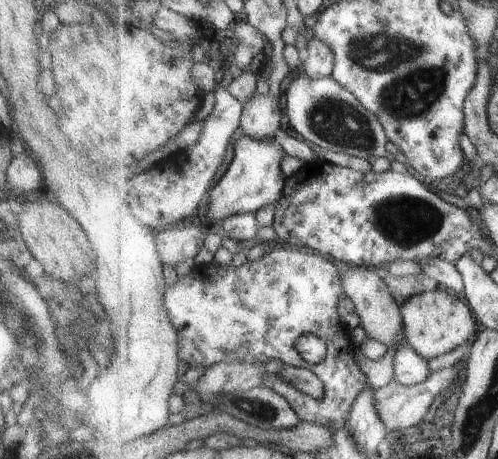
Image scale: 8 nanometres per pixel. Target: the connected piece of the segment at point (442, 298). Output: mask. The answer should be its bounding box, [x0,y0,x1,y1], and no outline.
[401,285,477,362]

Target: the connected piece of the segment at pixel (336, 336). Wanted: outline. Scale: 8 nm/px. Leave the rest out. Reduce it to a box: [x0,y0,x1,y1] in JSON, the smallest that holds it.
[165,245,371,428]

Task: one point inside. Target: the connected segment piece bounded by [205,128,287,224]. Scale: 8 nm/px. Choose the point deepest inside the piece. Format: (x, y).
(254, 178)

